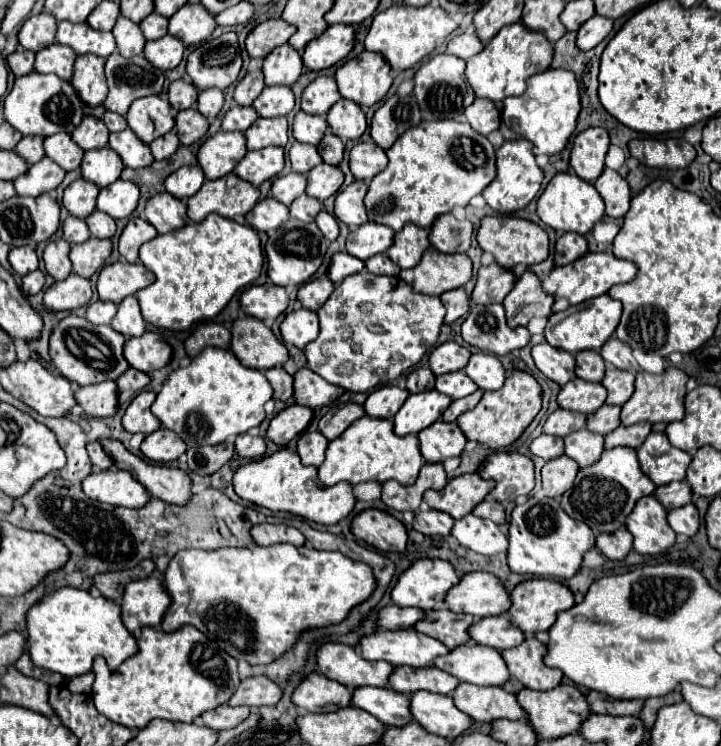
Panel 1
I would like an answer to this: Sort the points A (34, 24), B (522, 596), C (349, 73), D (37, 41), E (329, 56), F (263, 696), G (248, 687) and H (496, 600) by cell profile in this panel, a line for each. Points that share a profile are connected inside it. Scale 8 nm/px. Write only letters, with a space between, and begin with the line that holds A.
A D
B
C
E
F G
H

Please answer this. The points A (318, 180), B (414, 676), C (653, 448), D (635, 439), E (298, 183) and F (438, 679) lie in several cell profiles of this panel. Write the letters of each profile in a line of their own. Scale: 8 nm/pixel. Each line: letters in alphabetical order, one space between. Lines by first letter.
A
B F
C
D
E

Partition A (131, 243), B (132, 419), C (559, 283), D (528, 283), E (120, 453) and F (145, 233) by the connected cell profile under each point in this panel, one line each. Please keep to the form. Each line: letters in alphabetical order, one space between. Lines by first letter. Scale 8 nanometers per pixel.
A F
B
C
D
E

